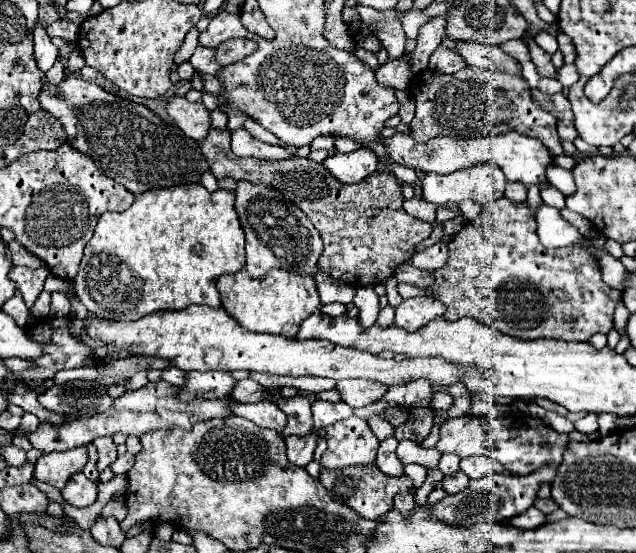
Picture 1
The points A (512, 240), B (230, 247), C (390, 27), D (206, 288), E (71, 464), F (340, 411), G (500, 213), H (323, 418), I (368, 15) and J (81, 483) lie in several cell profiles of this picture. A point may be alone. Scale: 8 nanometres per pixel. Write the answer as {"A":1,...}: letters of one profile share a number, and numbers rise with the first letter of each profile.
{"A":1,"B":2,"C":3,"D":2,"E":4,"F":5,"G":1,"H":5,"I":3,"J":6}

